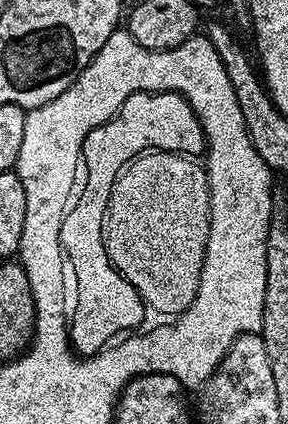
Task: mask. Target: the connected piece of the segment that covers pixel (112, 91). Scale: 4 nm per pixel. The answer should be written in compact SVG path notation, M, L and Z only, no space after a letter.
M111 38L90 59L90 65L79 72L73 82L52 102L44 102L44 106L27 111L24 122L24 142L20 145L20 154L16 171L24 182L24 214L22 215L22 233L17 252L26 252L26 260L22 267L30 264L38 252L50 252L46 244L58 248L60 226L64 222L64 214L70 207L75 195L76 185L80 180L80 157L84 138L96 126L108 122L114 112L126 99L136 92L178 92L192 106L196 118L200 122L203 134L206 135L206 151L204 153L204 171L206 183L210 190L210 233L206 258L202 266L200 286L194 299L194 316L190 316L190 324L186 324L186 348L178 348L178 356L170 352L170 360L162 364L162 368L170 368L172 372L182 372L182 352L186 352L186 382L182 386L186 390L194 390L205 385L222 367L222 359L230 353L230 348L239 336L258 334L262 331L264 318L265 290L265 244L272 225L270 212L266 207L270 204L271 169L266 167L252 146L252 138L248 134L248 126L244 122L244 114L240 114L240 102L236 102L236 90L232 90L232 82L228 82L228 74L218 60L214 47L205 38L191 38L169 50L142 48L135 40L129 38Z

